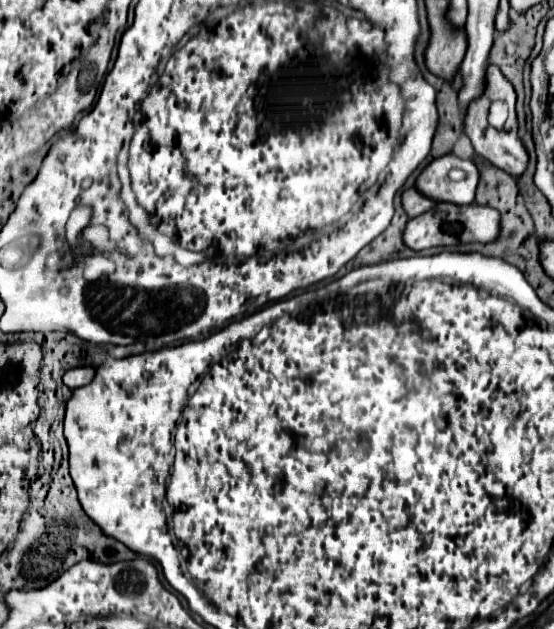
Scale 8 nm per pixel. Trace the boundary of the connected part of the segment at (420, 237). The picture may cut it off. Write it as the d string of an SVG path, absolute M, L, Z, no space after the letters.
M440 202L436 208L432 208L426 214L420 214L418 218L410 220L404 230L404 244L412 250L424 250L432 246L456 246L456 244L468 244L468 242L480 242L490 244L500 238L500 214L494 208L488 206L456 206L448 202Z

